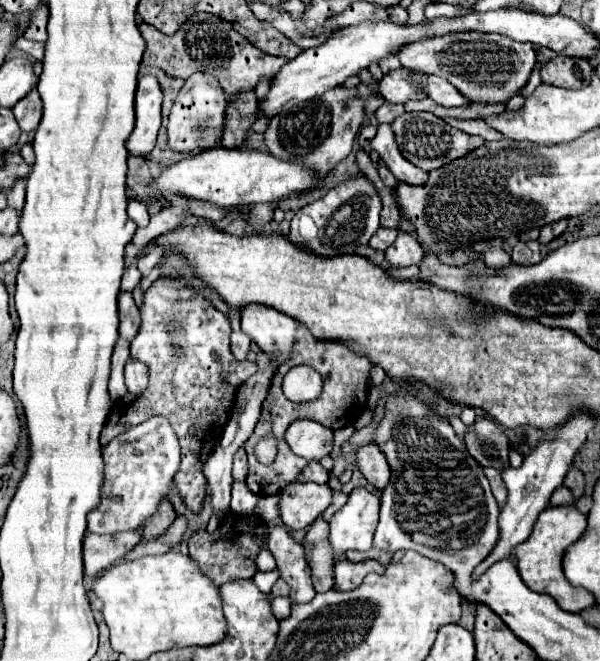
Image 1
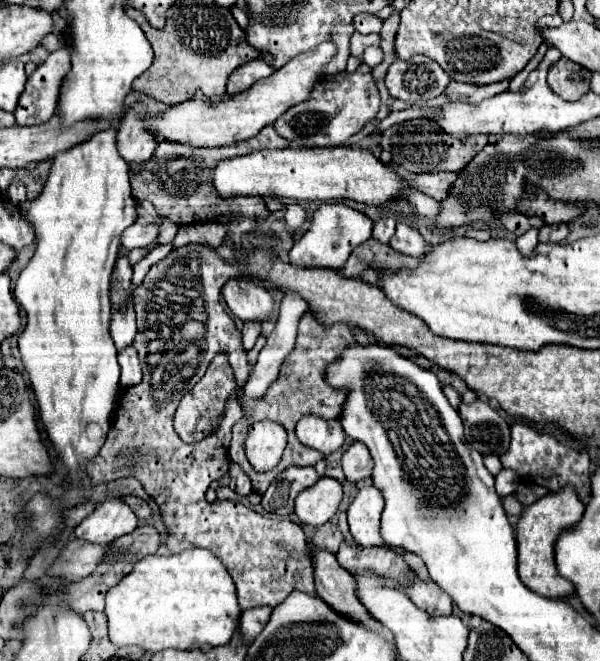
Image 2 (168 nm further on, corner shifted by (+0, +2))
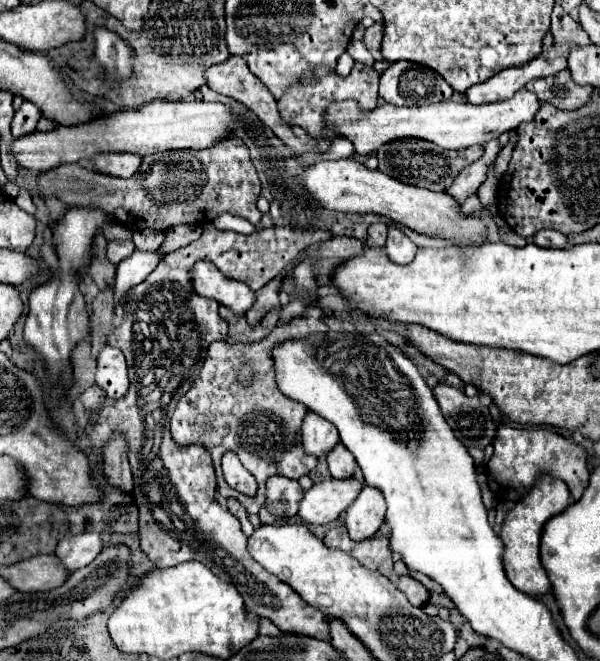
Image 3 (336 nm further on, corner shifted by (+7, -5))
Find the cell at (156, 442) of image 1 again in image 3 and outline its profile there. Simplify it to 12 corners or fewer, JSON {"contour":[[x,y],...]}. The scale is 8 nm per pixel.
{"contour":[[100,535],[64,537],[54,555],[66,571],[82,569],[102,551]]}

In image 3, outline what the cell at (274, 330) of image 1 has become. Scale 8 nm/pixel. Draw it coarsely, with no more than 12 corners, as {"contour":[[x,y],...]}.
{"contour":[[210,261],[190,269],[194,293],[234,313],[256,301],[254,291],[228,279]]}

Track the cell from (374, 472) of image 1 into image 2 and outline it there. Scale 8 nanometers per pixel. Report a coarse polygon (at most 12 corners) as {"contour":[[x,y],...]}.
{"contour":[[353,442],[343,454],[349,482],[369,478],[373,460],[365,444]]}

